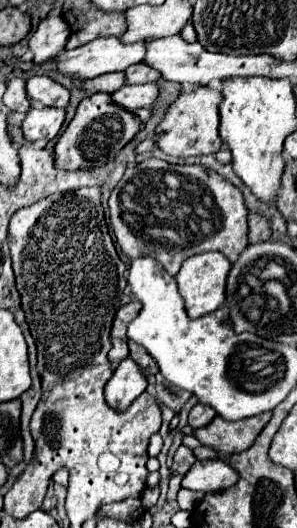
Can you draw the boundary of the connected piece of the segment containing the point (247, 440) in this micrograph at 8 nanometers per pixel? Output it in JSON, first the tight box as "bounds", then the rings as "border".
{"bounds":[194,411,272,455],"border":[[[272,411],[248,417],[244,421],[226,421],[216,415],[210,425],[196,429],[194,435],[200,439],[202,445],[216,449],[220,455],[232,455],[248,449],[260,435],[260,431],[266,427],[270,417]]]}

